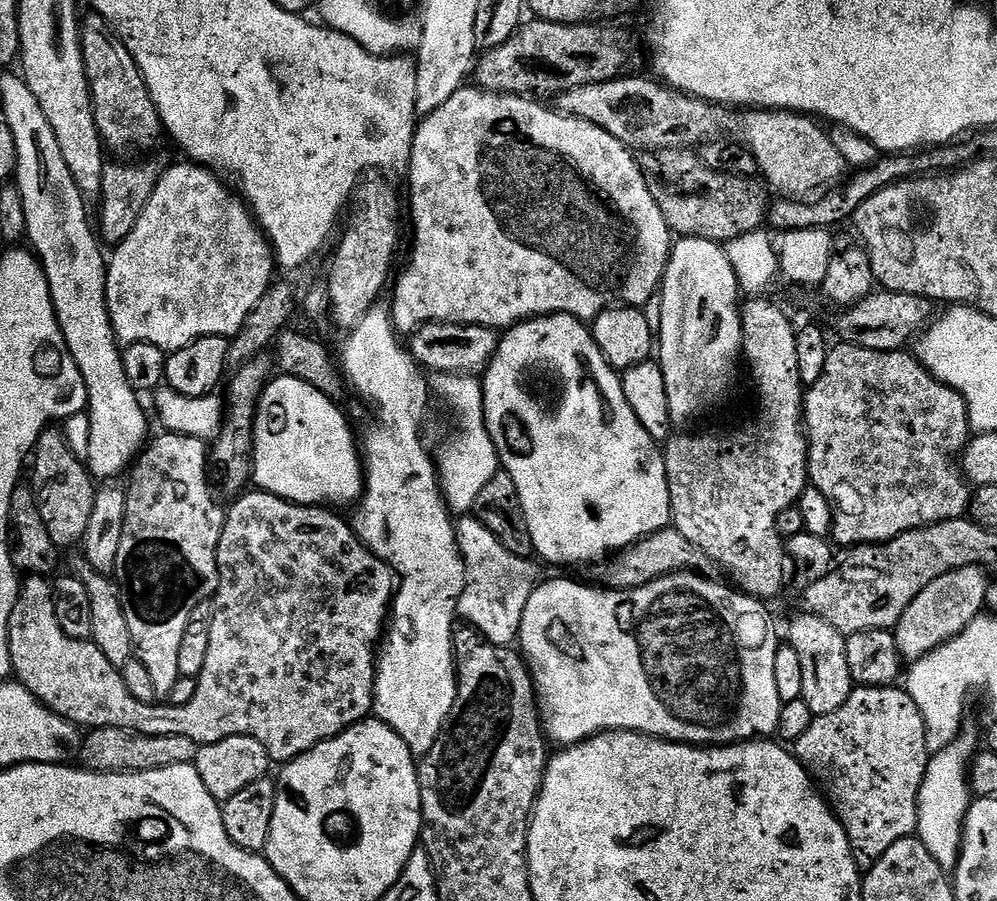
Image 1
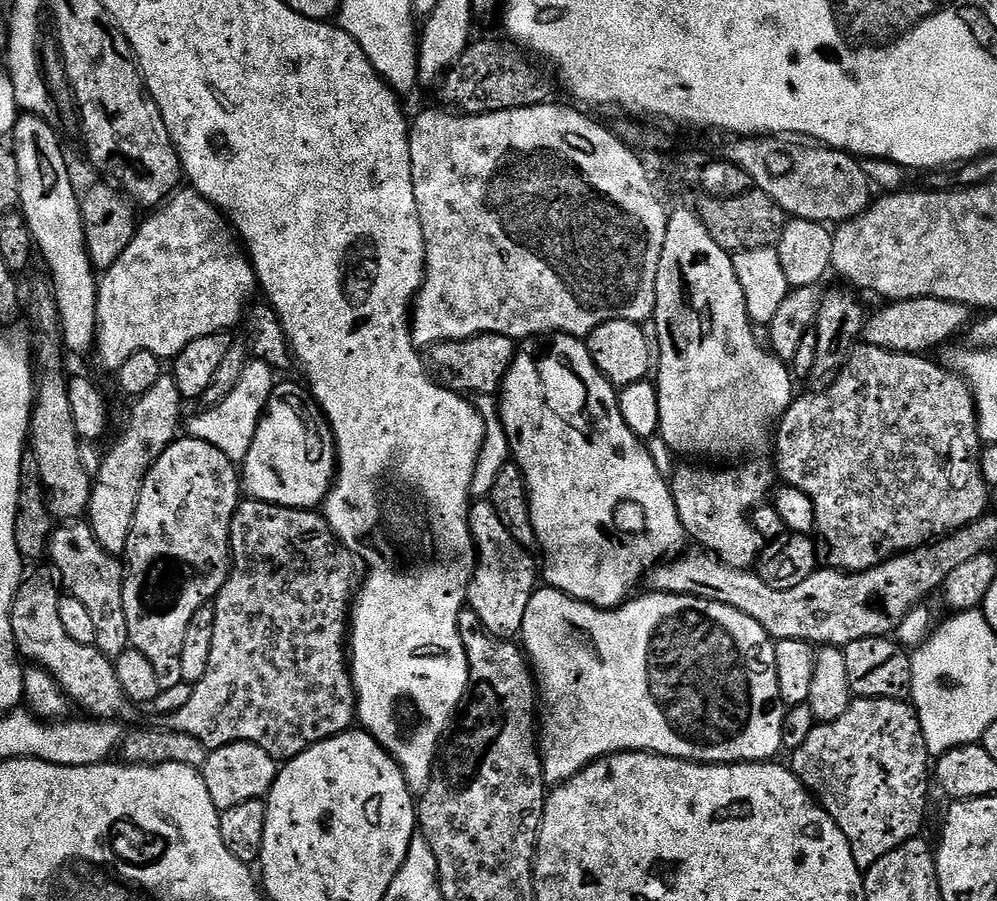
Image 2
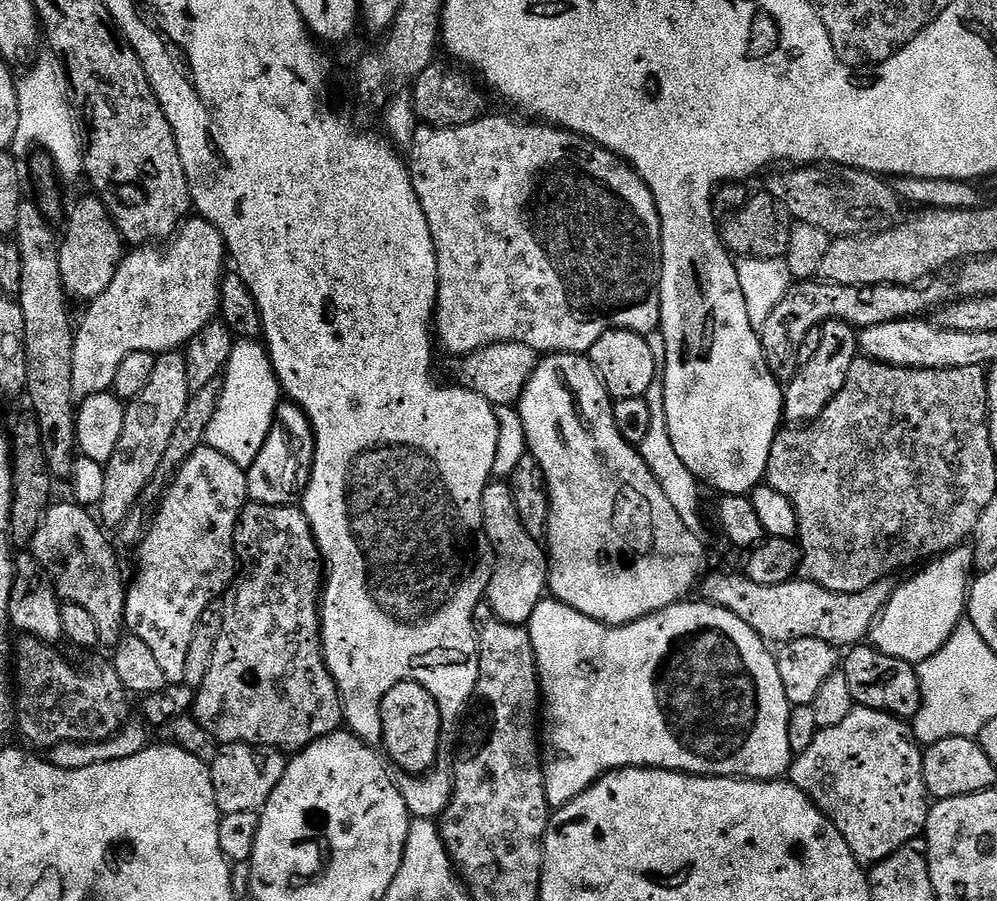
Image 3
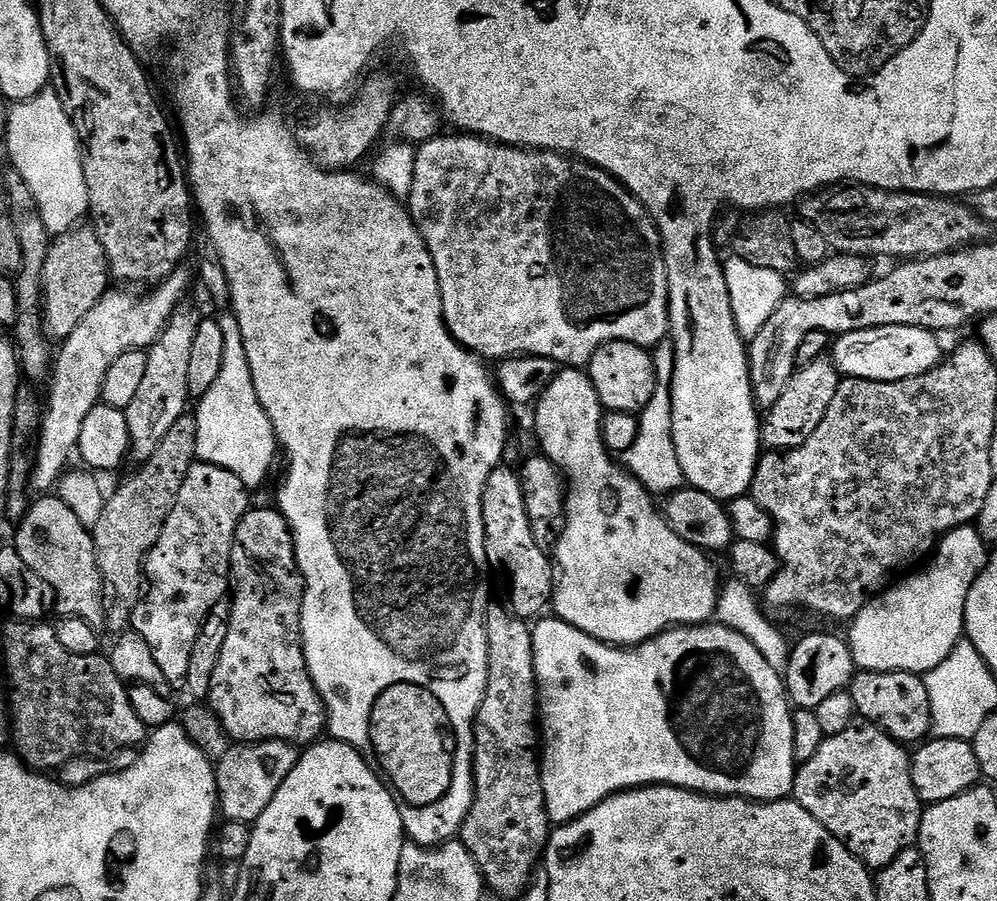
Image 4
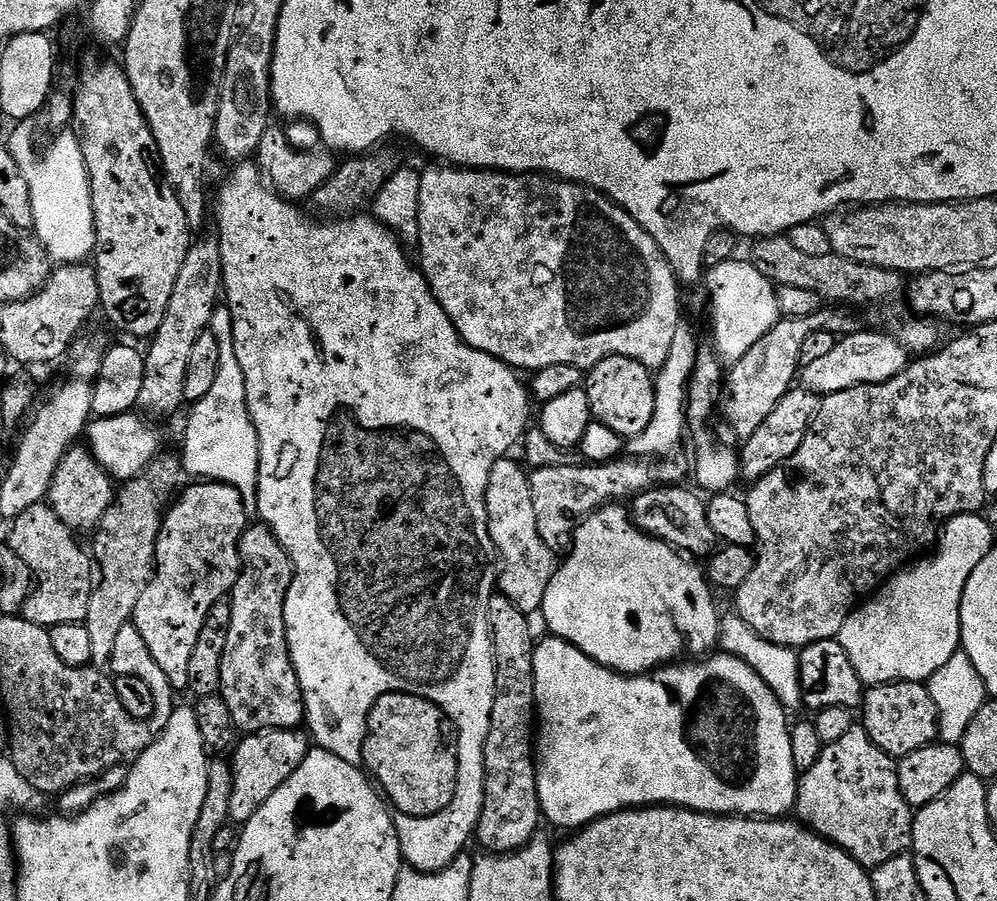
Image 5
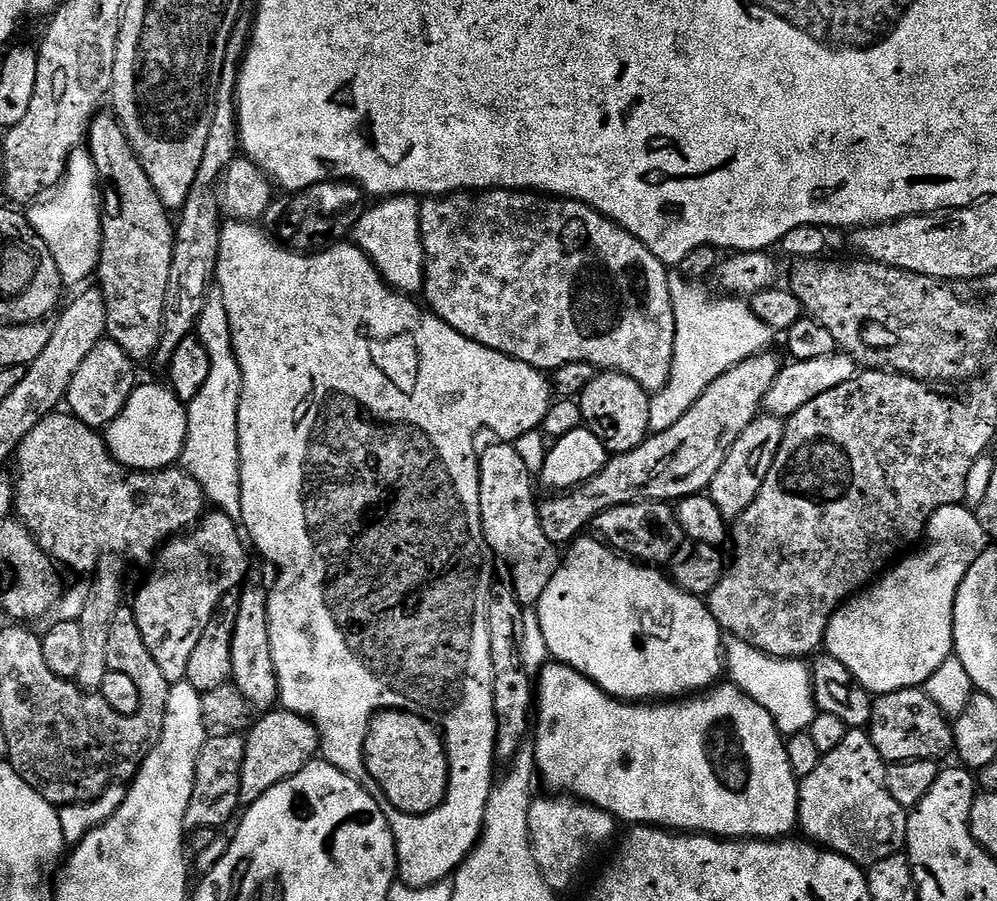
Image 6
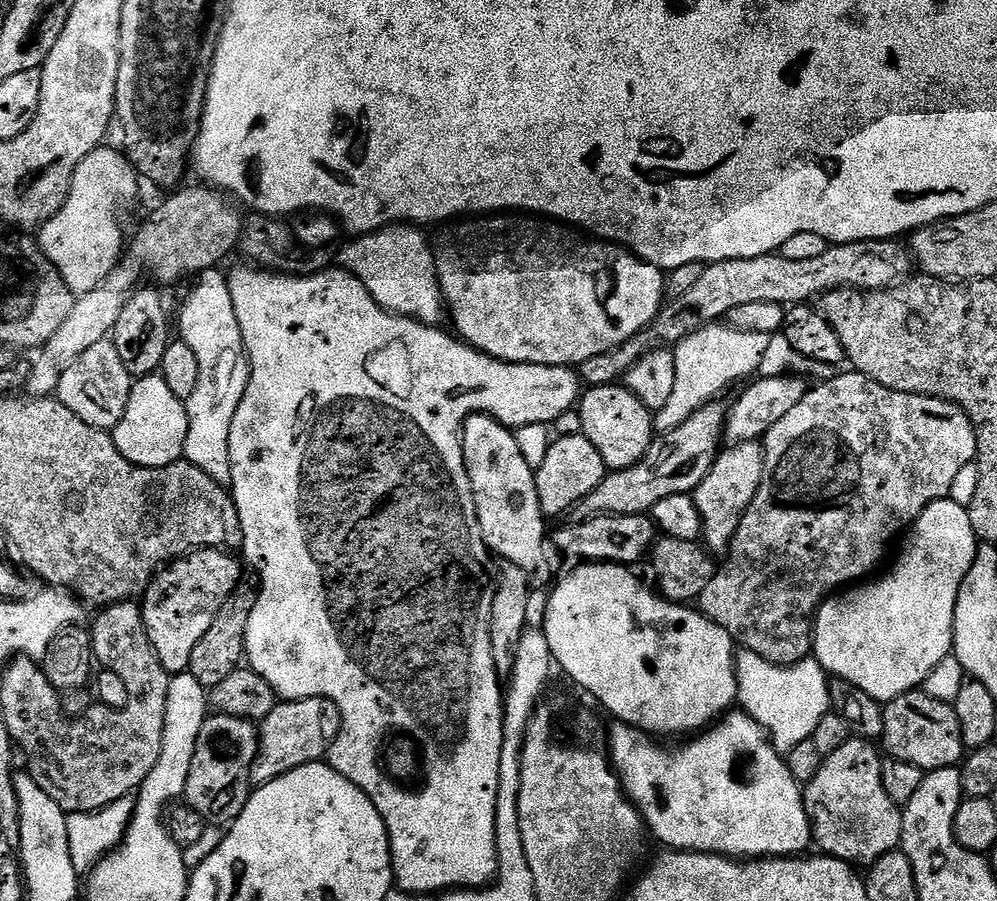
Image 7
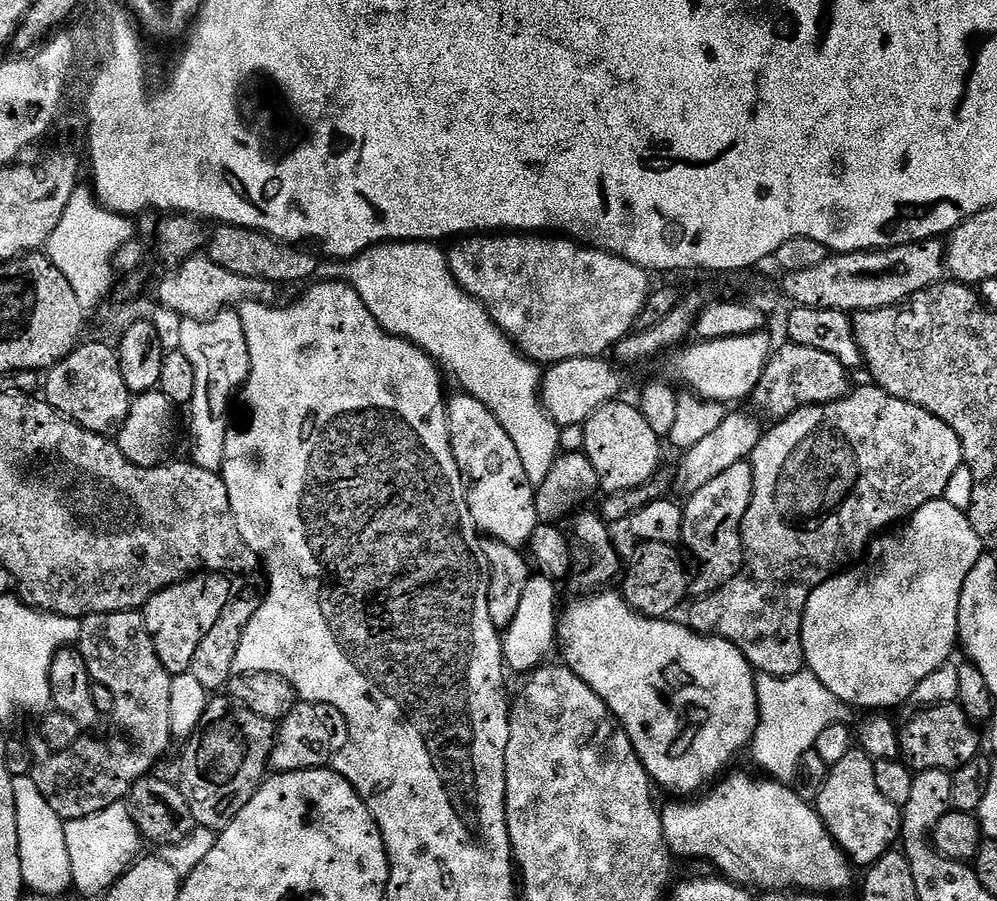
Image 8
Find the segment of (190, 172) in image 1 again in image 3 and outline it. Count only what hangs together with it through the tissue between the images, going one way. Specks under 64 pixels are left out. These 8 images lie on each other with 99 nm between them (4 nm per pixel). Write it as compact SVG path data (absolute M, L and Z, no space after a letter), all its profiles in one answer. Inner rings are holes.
M199 218L189 219L187 222L181 223L176 229L176 235L167 241L166 246L136 246L131 249L132 252L121 259L120 265L116 268L112 281L103 294L98 299L91 301L87 305L88 308L84 312L84 317L80 320L80 325L75 325L74 335L72 338L72 369L70 370L70 386L72 387L72 395L76 398L86 396L98 396L107 393L112 386L112 379L118 370L118 366L122 362L122 358L126 358L131 352L151 352L153 354L163 354L165 352L175 352L183 349L187 345L190 338L194 338L194 334L198 334L198 330L202 330L208 324L213 323L218 316L219 307L219 291L222 283L220 275L224 272L224 264L226 268L226 249L223 240L217 235L216 231L210 225L204 223Z

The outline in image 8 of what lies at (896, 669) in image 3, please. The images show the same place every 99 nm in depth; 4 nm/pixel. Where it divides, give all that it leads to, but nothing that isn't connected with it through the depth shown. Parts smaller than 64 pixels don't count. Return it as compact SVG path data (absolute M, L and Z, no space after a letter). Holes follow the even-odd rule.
M943 703L935 706L921 707L918 712L903 725L899 725L900 733L900 760L912 769L913 773L926 770L942 770L953 773L956 769L966 766L966 762L975 760L981 755L980 736L976 733L977 725L968 719L968 715L960 709L959 703Z

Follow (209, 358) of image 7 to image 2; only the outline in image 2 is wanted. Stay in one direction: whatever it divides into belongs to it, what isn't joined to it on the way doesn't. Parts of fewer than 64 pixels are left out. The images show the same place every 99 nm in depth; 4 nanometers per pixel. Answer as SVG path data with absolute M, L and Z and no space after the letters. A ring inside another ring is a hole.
M253 359L242 370L242 378L238 378L234 390L230 390L230 394L226 394L222 402L205 407L203 409L205 412L198 413L189 422L187 435L202 442L210 442L210 446L222 450L226 458L234 462L242 462L254 442L254 434L260 425L260 418L264 414L264 409L268 407L268 399L272 396L274 387L272 376L274 369L270 365Z

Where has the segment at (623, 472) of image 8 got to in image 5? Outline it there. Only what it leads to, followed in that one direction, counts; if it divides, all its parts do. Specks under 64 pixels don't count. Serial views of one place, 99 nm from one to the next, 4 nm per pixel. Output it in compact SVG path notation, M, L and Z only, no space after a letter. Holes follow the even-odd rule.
M607 356L586 372L588 405L593 421L610 426L619 436L633 438L642 434L654 415L656 381L640 360L625 356Z

